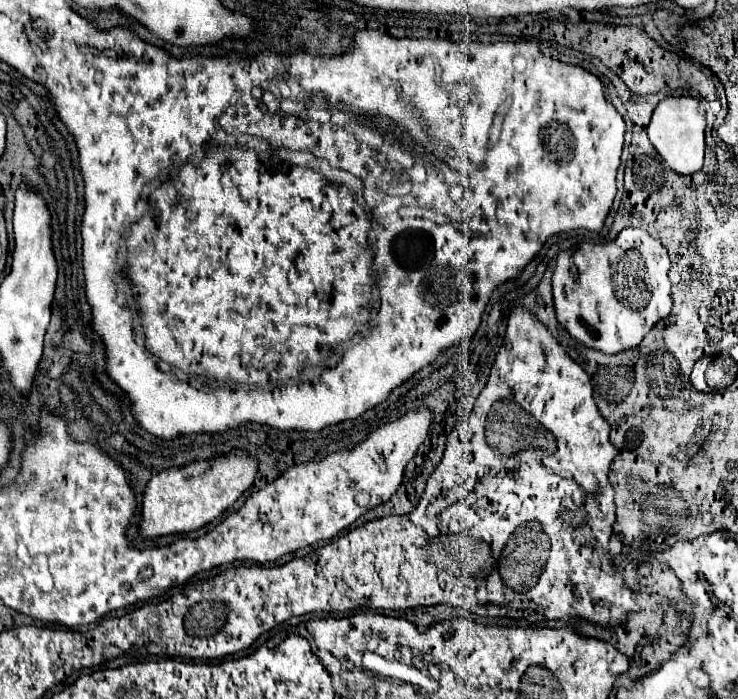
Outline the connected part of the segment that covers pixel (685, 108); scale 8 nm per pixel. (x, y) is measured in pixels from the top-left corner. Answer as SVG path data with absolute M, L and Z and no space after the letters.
M666 97L656 105L652 113L652 119L648 123L648 137L672 171L680 175L690 175L702 169L704 163L704 147L706 147L704 127L706 127L706 111L698 99Z

